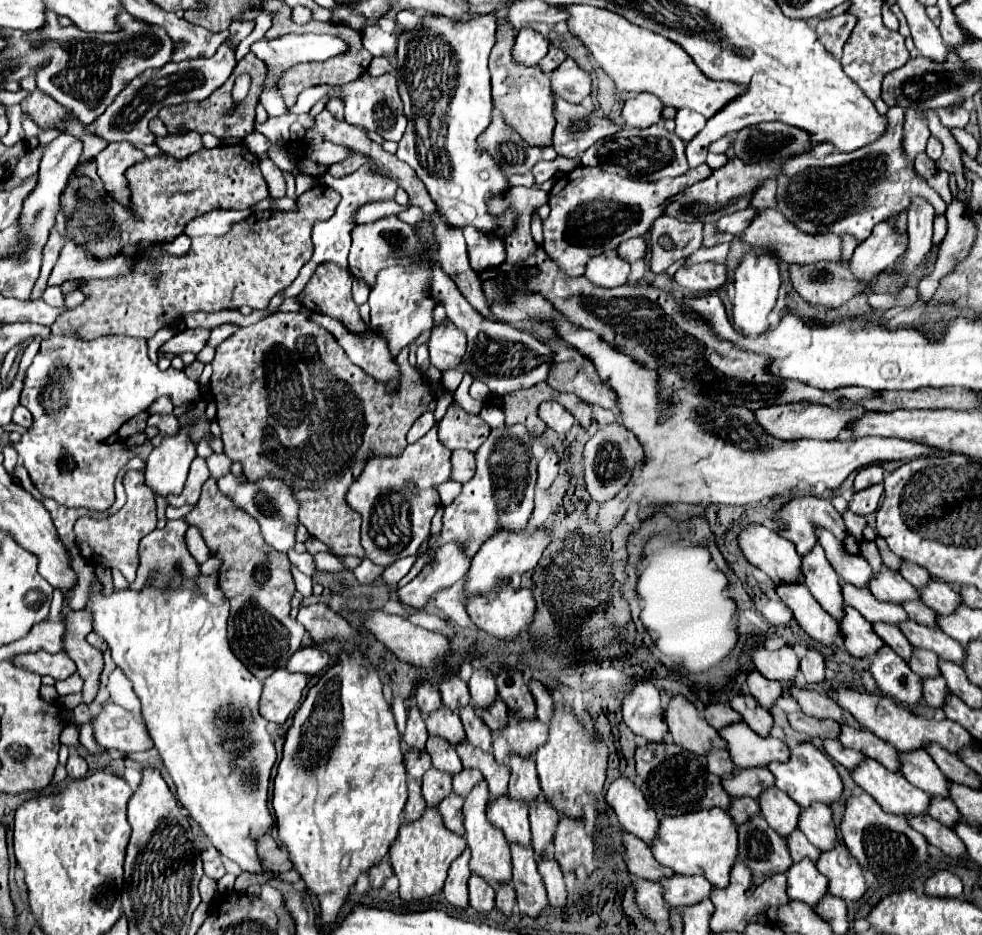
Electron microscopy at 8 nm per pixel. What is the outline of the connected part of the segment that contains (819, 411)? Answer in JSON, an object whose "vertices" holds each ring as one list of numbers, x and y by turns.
{"vertices":[[808,401,802,403,788,403,788,405,774,405,764,407,756,411,756,421,760,421,760,427,766,433,772,433,772,437,782,441,794,441,794,439,838,439,844,427,850,423,850,419,860,417,864,409,828,409,826,405,812,405]]}

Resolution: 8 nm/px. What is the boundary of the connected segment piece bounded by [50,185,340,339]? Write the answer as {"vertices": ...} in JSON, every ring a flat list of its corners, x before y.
{"vertices":[[314,185,306,193,302,193,296,201,296,211,258,211,248,219,236,223,226,235,220,237,200,237,192,241,190,253,182,257,164,255,152,269,146,259,136,261,130,275,114,277,114,279,90,279,80,285,80,291,88,295,88,299,76,307,68,309,64,315,56,319,50,327,52,335,78,335,80,339,98,339,102,335,130,335,150,339,162,325,176,325,176,321,188,311,222,311,222,309,240,309,242,305,250,305,252,309,264,309,268,301,292,285,294,277,298,277,300,269,310,261,314,251,311,233,318,221,326,221,334,215,334,209,340,203,340,195,326,187]]}

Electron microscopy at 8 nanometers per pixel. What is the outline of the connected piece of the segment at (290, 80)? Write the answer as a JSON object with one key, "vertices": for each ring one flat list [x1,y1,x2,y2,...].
{"vertices":[[328,23,324,25,324,31,326,33,334,33,338,37,344,37,344,41,348,41,348,51,338,55,338,57,332,57,328,61,322,61,322,63,300,63,300,65,294,65,292,69,288,69,288,73,284,73,284,77,280,77,278,81,278,91,286,103,286,107,292,107,296,103,296,97,300,91,304,91,306,87,312,87,312,85,320,85,320,83,332,83,332,85,344,85,344,83,350,83,354,79,358,79,362,73,366,73,368,65,370,65,370,59,372,55,362,47,362,37,360,37,360,31,354,31,346,25,336,25,336,23]]}

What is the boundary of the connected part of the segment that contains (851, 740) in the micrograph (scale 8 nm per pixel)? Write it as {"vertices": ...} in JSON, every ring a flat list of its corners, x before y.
{"vertices":[[848,725,842,727,842,733,840,733,840,743,848,749,856,749,860,753,864,753,866,757,882,763,888,771,900,771,900,757,898,757,898,751,884,743,882,739,878,739,874,733,862,729,852,729]]}

